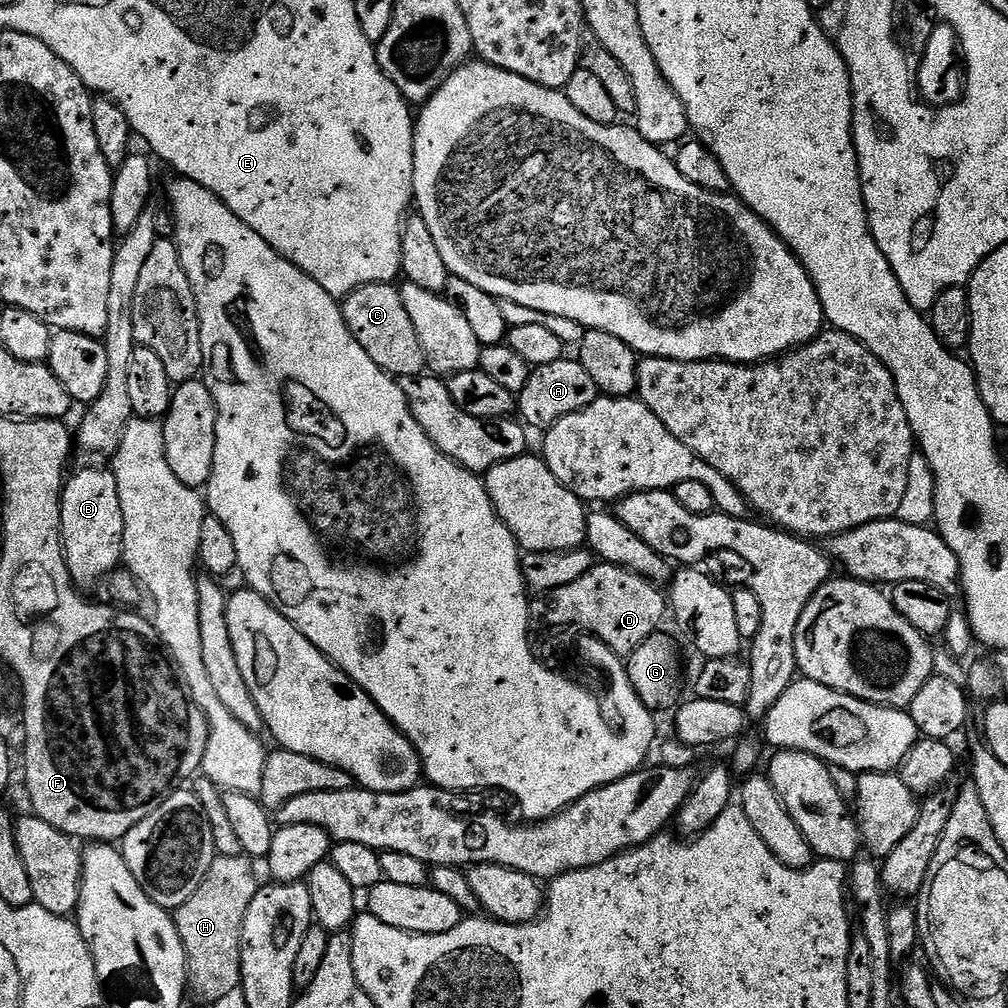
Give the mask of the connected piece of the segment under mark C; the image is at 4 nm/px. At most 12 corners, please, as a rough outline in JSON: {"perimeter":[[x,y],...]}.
{"perimeter":[[395,283],[343,297],[358,346],[397,378],[425,371]]}

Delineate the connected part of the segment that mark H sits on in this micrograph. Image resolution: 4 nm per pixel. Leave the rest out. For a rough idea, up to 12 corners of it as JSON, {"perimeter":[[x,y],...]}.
{"perimeter":[[217,855],[175,909],[187,991],[240,987],[249,857]]}

